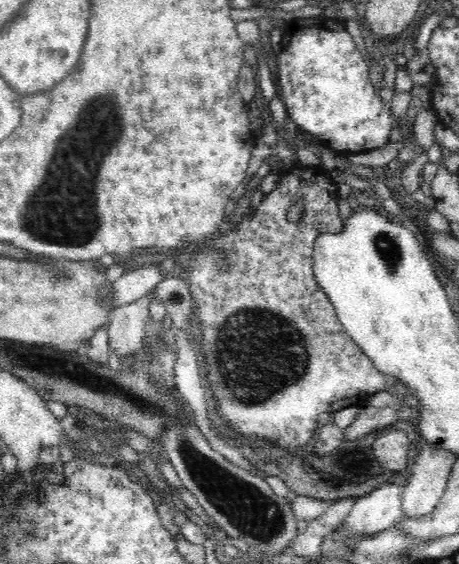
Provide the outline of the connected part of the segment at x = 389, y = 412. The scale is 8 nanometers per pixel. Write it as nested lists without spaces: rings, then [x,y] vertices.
[[[392,404],[385,407],[361,406],[356,419],[343,430],[343,441],[354,443],[374,431],[378,432],[388,425],[396,423],[400,409],[402,409],[402,404],[399,406]]]

